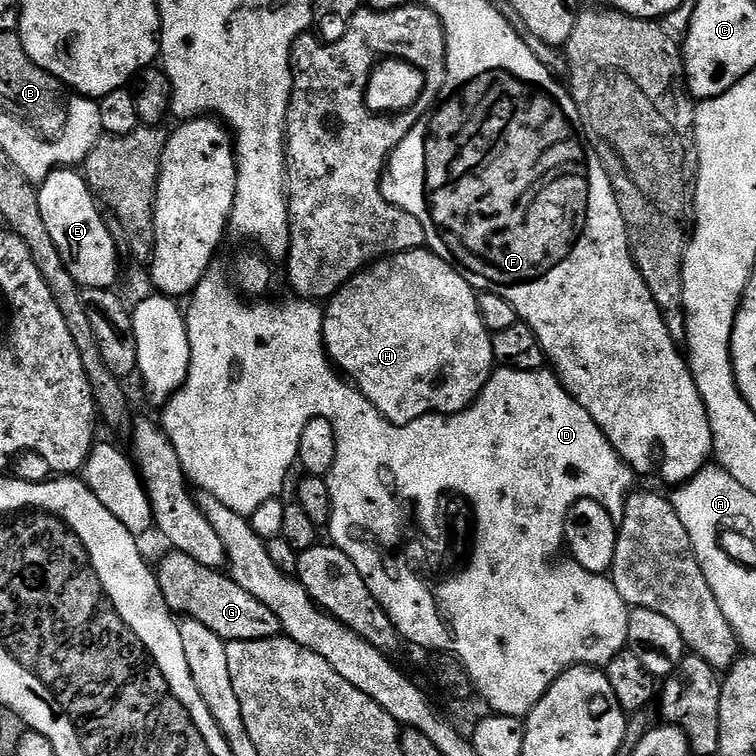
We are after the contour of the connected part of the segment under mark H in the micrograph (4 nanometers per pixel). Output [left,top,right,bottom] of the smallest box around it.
[324,247,496,424]

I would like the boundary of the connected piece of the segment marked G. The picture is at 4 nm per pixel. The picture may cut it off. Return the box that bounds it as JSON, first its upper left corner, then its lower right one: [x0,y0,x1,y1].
[154,552,281,642]

